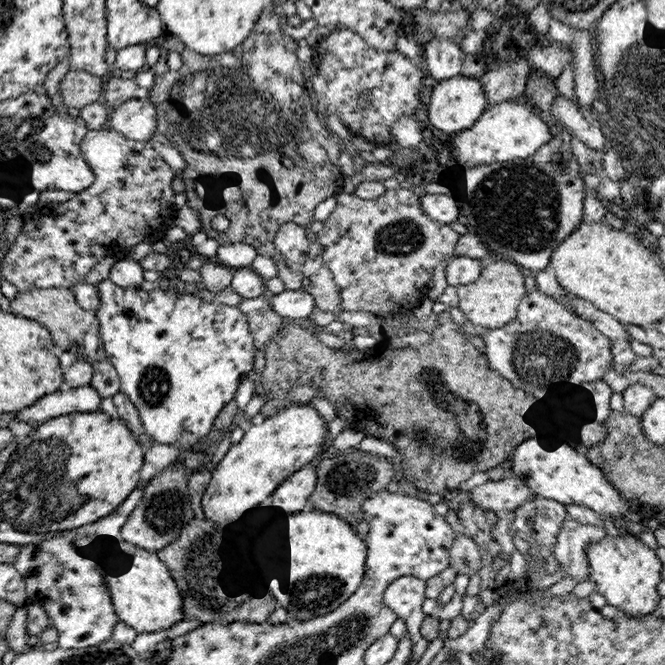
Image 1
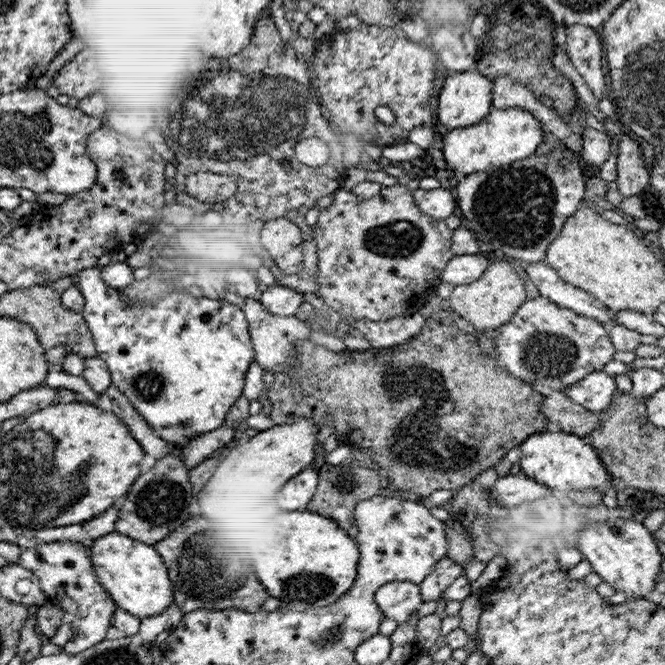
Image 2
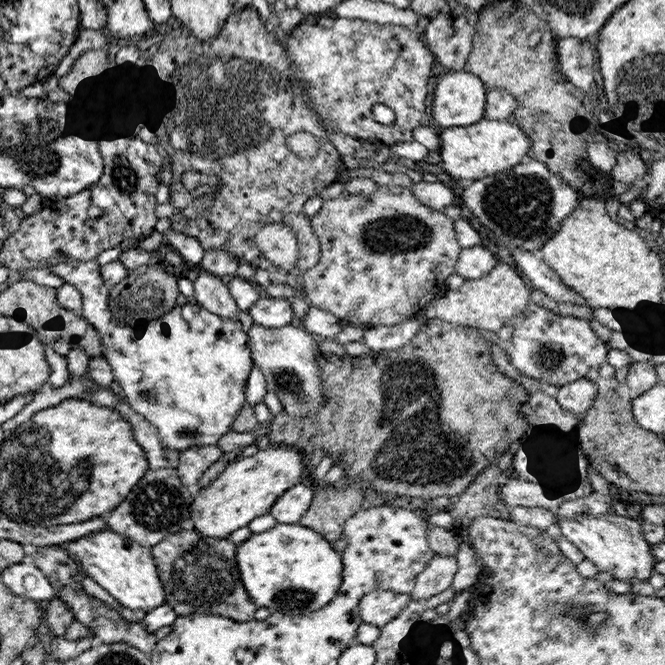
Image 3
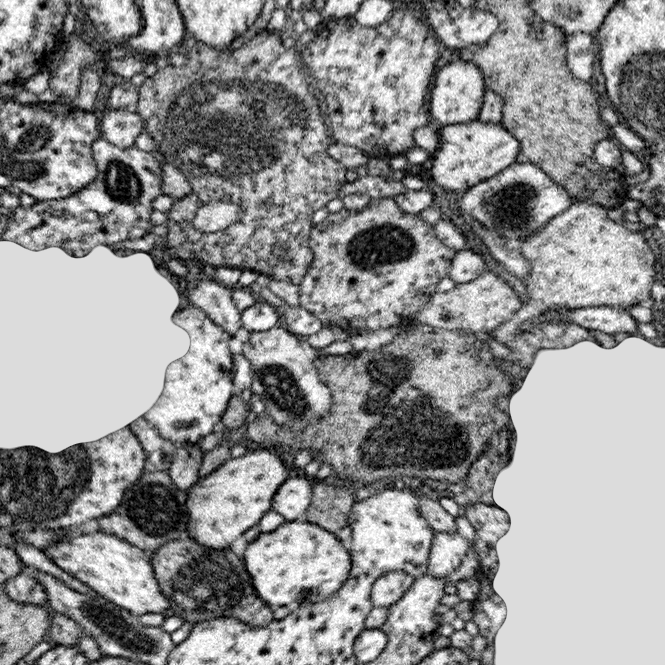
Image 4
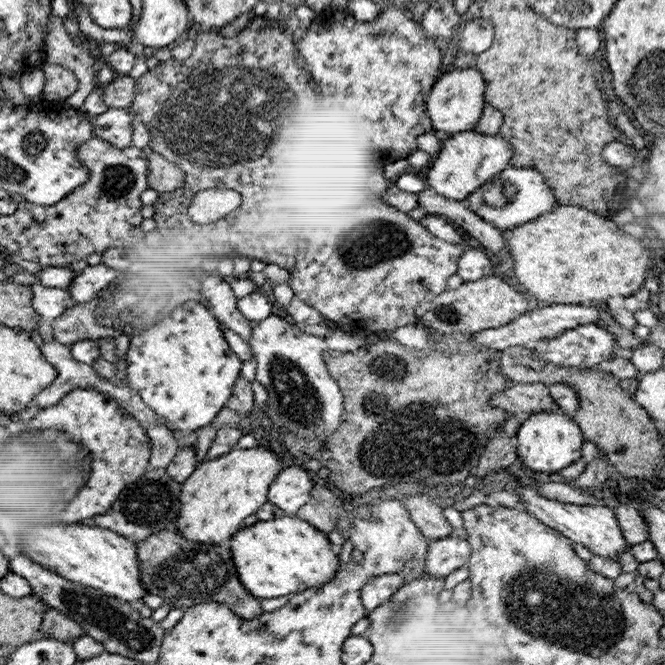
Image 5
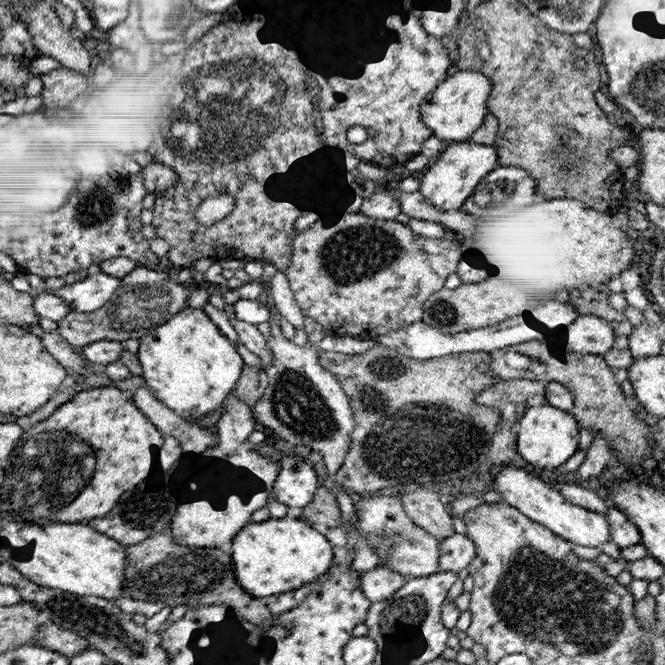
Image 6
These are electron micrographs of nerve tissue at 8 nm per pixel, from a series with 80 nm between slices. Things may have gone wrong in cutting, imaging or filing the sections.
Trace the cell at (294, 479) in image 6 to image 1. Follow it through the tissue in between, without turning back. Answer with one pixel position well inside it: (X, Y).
(291, 497)

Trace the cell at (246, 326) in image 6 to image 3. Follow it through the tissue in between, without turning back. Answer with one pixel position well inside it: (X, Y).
(211, 293)

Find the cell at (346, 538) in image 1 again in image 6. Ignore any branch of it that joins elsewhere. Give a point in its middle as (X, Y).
(271, 557)

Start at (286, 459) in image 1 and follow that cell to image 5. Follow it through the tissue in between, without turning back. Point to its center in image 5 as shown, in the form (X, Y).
(214, 499)

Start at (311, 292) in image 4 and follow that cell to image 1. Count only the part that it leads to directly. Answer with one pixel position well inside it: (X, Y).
(381, 257)

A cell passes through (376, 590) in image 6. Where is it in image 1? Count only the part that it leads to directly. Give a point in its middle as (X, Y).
(405, 596)

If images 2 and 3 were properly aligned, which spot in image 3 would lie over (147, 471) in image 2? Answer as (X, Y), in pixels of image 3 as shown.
(148, 477)

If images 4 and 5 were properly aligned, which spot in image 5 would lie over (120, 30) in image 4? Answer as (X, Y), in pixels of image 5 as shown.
(118, 25)

